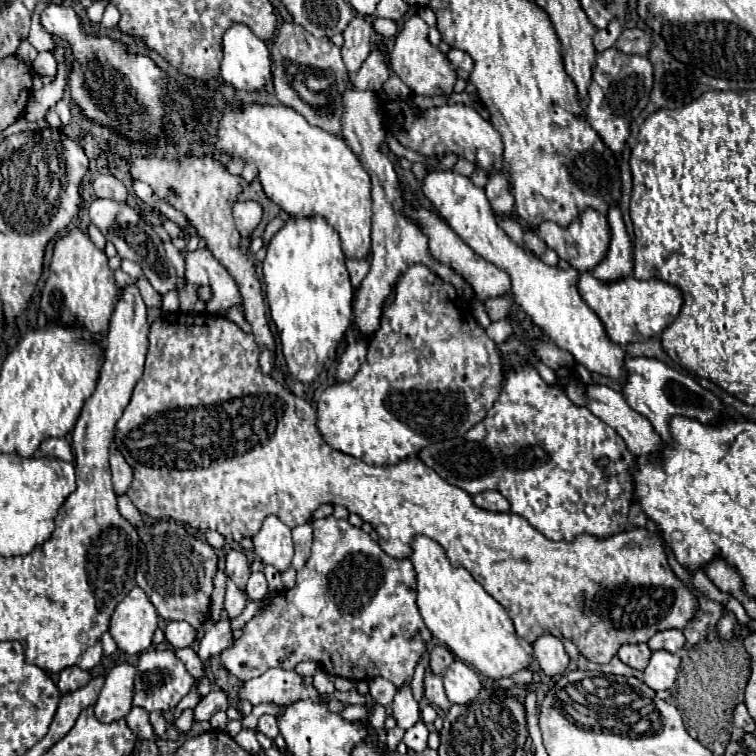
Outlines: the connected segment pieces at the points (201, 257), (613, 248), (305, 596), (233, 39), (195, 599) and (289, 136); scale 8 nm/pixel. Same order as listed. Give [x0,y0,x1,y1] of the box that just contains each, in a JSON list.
[[180,247,242,313],[592,203,634,279],[220,517,432,687],[220,23,270,91],[136,519,218,631],[216,105,372,259]]

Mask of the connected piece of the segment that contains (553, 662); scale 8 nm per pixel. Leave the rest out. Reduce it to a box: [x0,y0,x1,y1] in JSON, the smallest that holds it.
[534,635,570,677]

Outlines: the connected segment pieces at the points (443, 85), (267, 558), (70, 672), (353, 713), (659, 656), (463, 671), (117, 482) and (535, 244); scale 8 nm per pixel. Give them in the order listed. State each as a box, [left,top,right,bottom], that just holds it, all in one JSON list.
[[390,15,456,95],[252,515,294,571],[56,667,90,695],[340,705,372,721],[644,651,680,689],[442,659,482,703],[110,443,132,493],[524,231,548,257]]

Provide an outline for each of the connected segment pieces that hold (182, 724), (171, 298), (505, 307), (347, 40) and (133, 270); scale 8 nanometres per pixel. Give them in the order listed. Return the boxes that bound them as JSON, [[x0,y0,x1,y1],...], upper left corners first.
[[175,709,194,734],[161,291,179,314],[484,295,512,321],[340,15,372,75],[120,259,145,279]]

